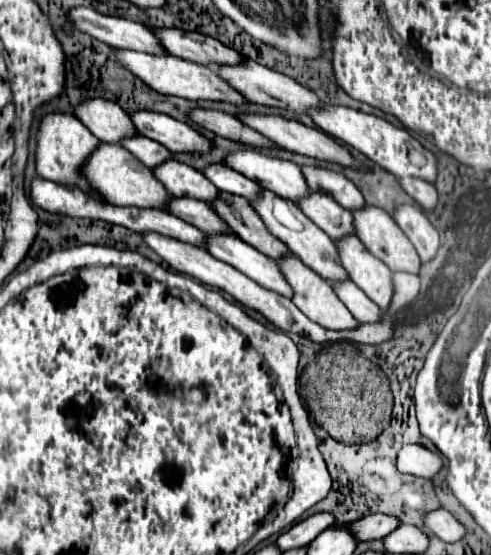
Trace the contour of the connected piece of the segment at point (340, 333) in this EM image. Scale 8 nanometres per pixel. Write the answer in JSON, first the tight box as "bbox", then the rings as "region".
{"bbox":[140,232,392,344],"region":[[[144,232],[140,234],[142,240],[164,260],[168,262],[170,268],[174,268],[176,272],[182,272],[182,274],[188,274],[196,280],[200,280],[202,284],[208,284],[212,288],[220,288],[224,292],[228,292],[234,300],[238,300],[240,304],[248,306],[248,308],[254,308],[258,312],[262,312],[272,324],[276,324],[280,330],[284,332],[294,332],[294,334],[302,334],[306,338],[310,338],[312,342],[318,342],[318,344],[326,344],[326,342],[342,342],[342,340],[348,340],[348,342],[364,342],[364,344],[380,344],[384,340],[388,340],[392,336],[392,324],[390,322],[376,322],[376,324],[360,324],[356,330],[326,330],[322,328],[320,324],[308,320],[294,304],[290,298],[286,296],[280,296],[272,290],[266,290],[262,286],[258,286],[254,280],[250,280],[248,276],[244,276],[242,272],[238,272],[236,268],[232,268],[230,264],[214,258],[212,254],[208,254],[204,248],[198,248],[198,246],[192,246],[188,242],[180,242],[176,238],[168,238],[164,234],[158,234],[158,232]]]}

